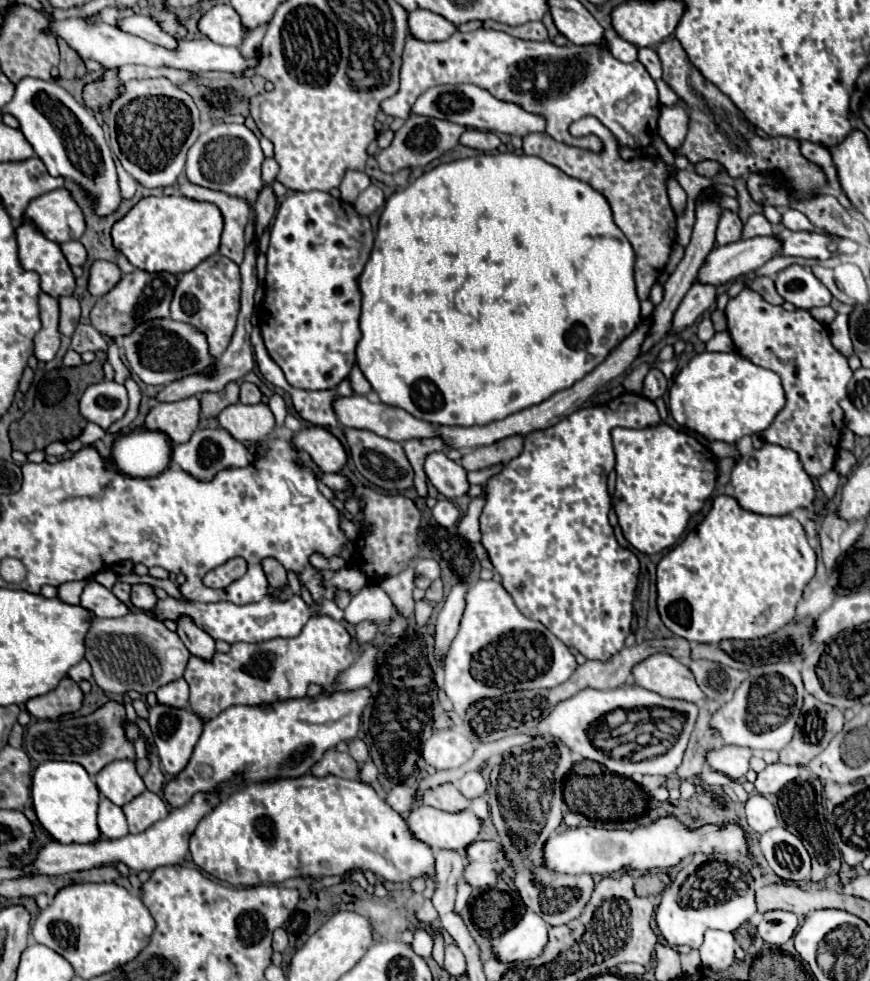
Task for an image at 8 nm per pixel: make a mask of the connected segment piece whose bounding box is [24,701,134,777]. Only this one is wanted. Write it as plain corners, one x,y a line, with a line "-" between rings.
108,701
104,707
86,717
68,717
54,721
36,721
28,725
24,737
24,751
36,763
40,761
76,761
94,777
100,769
116,759
134,759
134,745
124,739
122,731
124,707
120,703

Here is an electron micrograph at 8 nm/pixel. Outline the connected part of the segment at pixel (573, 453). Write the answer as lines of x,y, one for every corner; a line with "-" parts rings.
624,393
600,407
578,409
546,431
526,435
524,451
486,485
486,505
480,515
482,545
494,569
502,575
504,589
526,617
546,625
564,645
578,649
586,659
608,661
624,649
640,573
636,555
618,545
608,523
612,505
604,465
614,465
610,433
614,427
648,429
660,423
656,405
638,393

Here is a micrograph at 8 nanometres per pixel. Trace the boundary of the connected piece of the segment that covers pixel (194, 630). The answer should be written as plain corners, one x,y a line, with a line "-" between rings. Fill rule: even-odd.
182,617
178,621
178,635
182,639
182,643
186,645
186,649
194,655
200,657
204,661
212,661
215,651
215,641
200,627
196,627
188,617

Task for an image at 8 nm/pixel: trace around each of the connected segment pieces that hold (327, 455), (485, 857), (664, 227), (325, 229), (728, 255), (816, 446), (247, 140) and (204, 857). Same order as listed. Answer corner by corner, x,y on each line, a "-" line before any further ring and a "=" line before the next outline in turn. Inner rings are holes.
306,427
294,433
292,449
304,451
310,455
310,459
324,471
324,473
336,473
346,463
346,451
342,443
324,427
=
474,841
466,849
466,857
468,865
464,869
464,879
472,887
492,887
498,879
500,869
506,865
504,855
494,841
=
582,117
580,121
574,121
570,125
570,133
574,137
596,135
602,141
602,151
594,153
588,149
568,147
564,143
554,141
546,133
526,135
522,149
526,155
536,155
536,157
544,159
546,163
562,169
566,175
588,183
592,189
596,189
598,193
602,193
608,199
616,225
626,235
626,239
630,241
630,245
636,253
634,277
636,277
638,297
646,299
650,293
650,287
656,283
658,275
662,273
664,265
668,263
668,257
670,257
670,251
672,251
672,245
676,239
676,217
670,207
670,201
666,195
666,185
664,185
668,171
666,171
662,159
636,157
632,161
622,161
612,133
594,117
=
294,191
280,203
266,255
266,295
260,305
260,331
270,357
284,371
284,377
292,387
326,391
336,389
350,377
354,367
354,351
362,337
358,327
360,291
356,279
370,257
372,243
374,233
370,219
356,213
354,205
332,197
330,193
=
774,235
740,239
736,243
716,247
708,253
696,281
712,287
726,285
760,269
760,265
770,261
778,249
780,241
=
742,289
738,297
728,301
726,319
736,351
754,365
778,373
786,391
786,407
768,429
752,435
754,449
760,449
764,443
774,443
796,451
804,471
812,479
828,473
834,467
834,455
844,429
840,401
846,397
846,387
852,377
848,359
830,343
828,327
804,309
786,311
784,307
766,303
750,289
=
220,123
220,125
212,125
206,133
202,133
192,145
192,149
188,151
186,177
194,185
236,195
246,199
248,203
254,203
264,185
260,179
262,161
264,161
264,155
262,155
260,143
246,125
=
308,773
296,779
272,779
246,785
218,803
198,823
190,837
190,855
200,869
230,885
264,885
290,877
342,875
348,869
368,869
394,883
412,881
420,875
426,875
430,881
434,879
432,849
414,839
404,819
370,785
334,775
314,777

